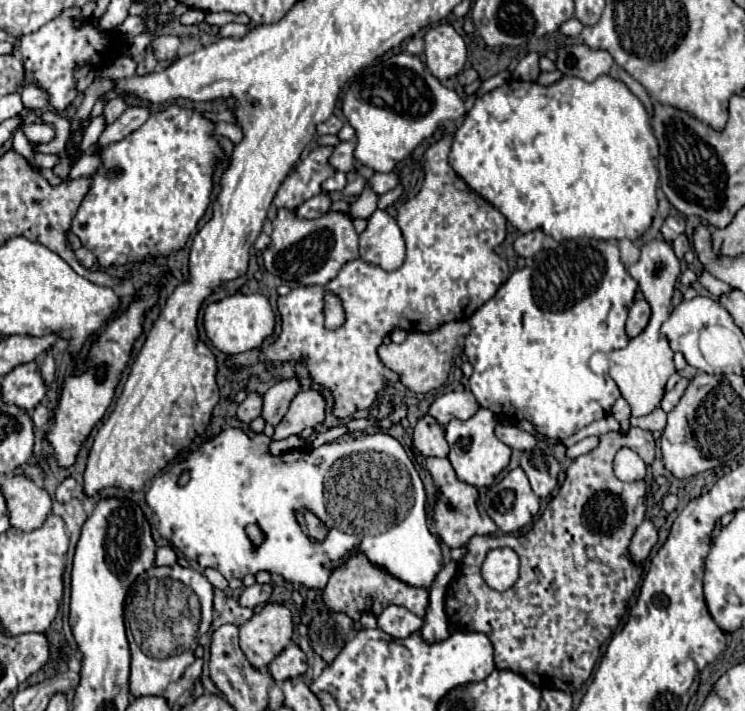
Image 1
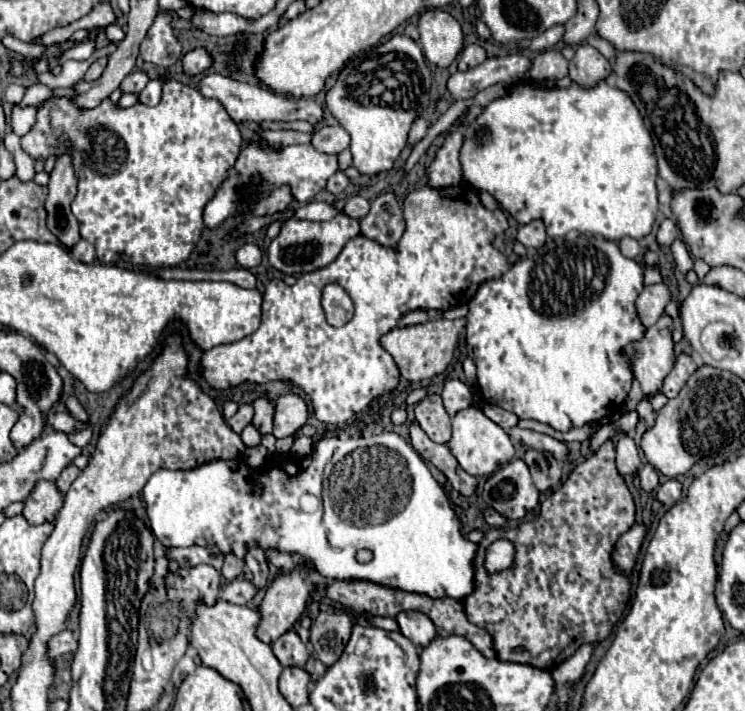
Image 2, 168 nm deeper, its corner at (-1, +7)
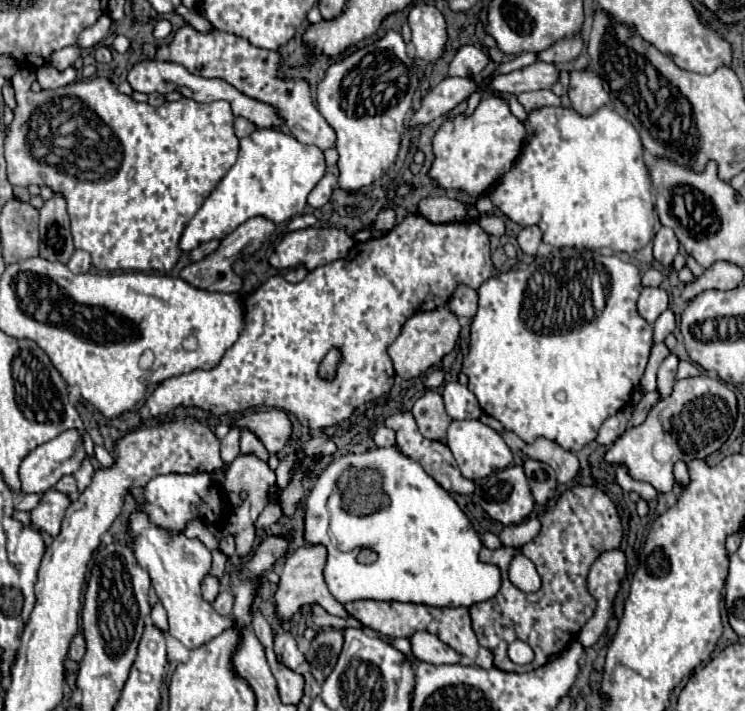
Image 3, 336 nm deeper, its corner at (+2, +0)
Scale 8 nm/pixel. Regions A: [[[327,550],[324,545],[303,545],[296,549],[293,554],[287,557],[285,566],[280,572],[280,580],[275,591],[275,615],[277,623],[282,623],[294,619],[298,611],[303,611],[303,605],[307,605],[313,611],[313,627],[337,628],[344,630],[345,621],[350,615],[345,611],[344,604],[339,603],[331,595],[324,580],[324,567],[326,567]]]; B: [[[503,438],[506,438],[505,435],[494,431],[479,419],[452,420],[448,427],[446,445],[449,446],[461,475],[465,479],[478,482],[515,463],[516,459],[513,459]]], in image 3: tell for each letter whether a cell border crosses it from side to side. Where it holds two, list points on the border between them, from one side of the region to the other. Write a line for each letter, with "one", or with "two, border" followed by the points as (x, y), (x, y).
A: two, border (310, 608), (314, 604), (319, 604), (331, 614), (345, 619)
B: one

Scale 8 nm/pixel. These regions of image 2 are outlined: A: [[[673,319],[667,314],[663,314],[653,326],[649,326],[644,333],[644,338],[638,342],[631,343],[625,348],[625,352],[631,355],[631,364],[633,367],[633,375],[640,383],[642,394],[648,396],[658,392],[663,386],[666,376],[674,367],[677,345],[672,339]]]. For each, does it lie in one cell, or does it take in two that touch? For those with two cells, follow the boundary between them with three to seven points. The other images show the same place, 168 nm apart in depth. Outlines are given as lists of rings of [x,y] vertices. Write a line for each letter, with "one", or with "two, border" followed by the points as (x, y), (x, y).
A: one

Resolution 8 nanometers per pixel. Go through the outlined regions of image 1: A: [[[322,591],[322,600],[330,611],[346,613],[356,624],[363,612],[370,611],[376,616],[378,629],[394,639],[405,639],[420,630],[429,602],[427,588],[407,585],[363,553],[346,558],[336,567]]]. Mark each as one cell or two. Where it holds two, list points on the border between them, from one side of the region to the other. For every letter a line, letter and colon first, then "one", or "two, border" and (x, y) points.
A: two, border (376, 616), (387, 605), (399, 604), (410, 610), (421, 620)

